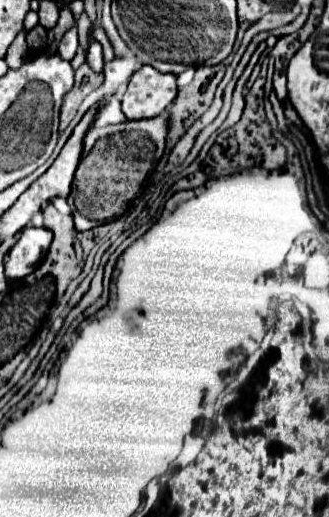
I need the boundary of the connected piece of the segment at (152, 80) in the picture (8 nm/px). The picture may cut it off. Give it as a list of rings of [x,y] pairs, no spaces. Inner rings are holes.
[[[150,65],[138,69],[124,93],[122,111],[128,119],[150,119],[166,111],[176,97],[176,75],[160,73]]]

